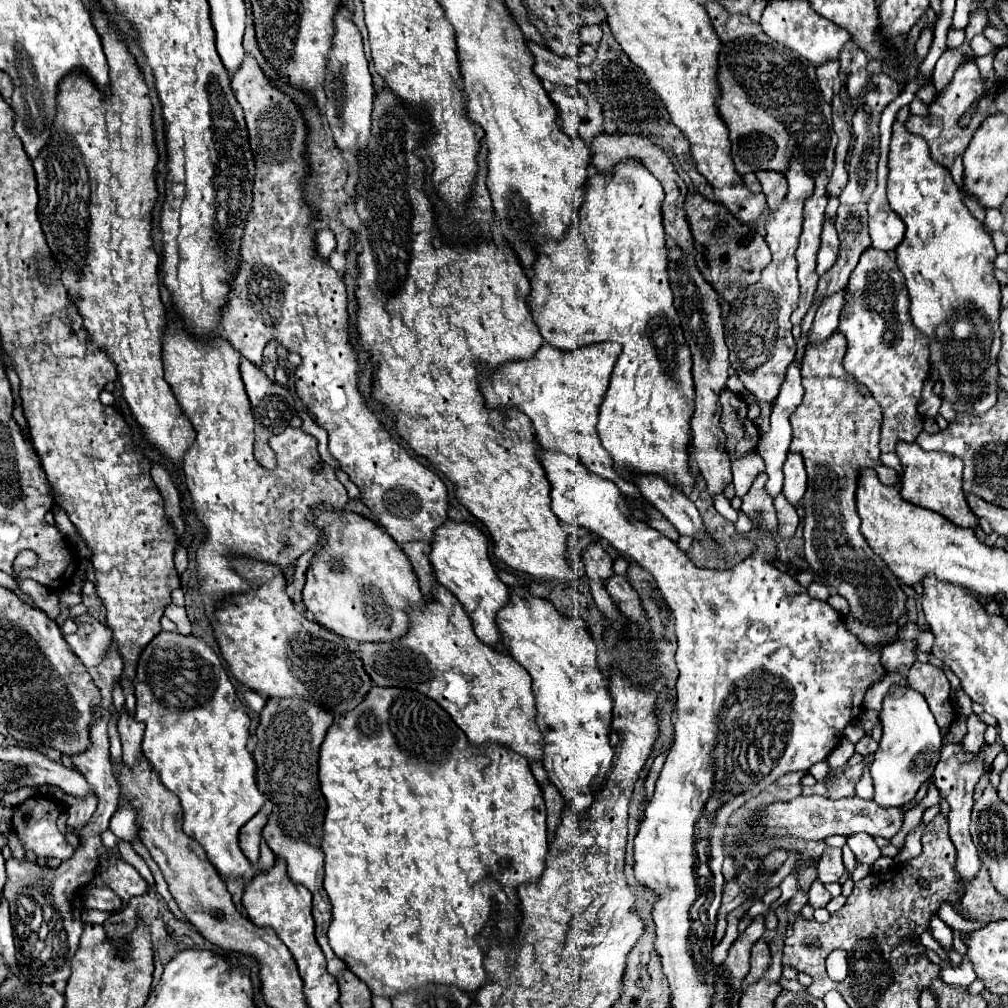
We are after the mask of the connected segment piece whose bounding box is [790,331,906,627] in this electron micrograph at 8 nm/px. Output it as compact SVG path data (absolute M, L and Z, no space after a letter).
M838 331L832 333L822 343L810 343L804 361L802 361L802 387L804 387L804 401L792 413L792 445L790 451L798 451L804 457L806 471L808 471L808 489L804 495L804 557L812 571L818 575L820 581L832 585L848 603L852 615L862 621L864 625L890 625L892 611L896 617L906 613L906 595L902 593L896 577L886 567L886 563L872 553L866 539L860 533L860 517L856 513L856 481L858 471L864 467L872 467L884 485L896 485L898 473L880 461L880 417L882 409L876 405L876 399L868 393L868 389L858 387L854 377L842 367L842 359L846 353L844 335Z

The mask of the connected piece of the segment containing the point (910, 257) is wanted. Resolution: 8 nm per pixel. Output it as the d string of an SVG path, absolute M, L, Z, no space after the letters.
M904 106L896 113L892 125L892 141L888 153L888 181L886 193L892 211L904 221L906 235L896 249L896 265L906 279L910 293L910 313L914 325L930 337L930 363L938 369L942 379L942 397L948 399L954 409L968 413L984 413L996 403L998 395L998 367L996 359L1000 353L1000 285L994 279L994 259L996 249L992 237L984 231L984 225L970 215L962 203L964 195L958 185L952 181L952 175L946 167L932 161L928 143L924 137L908 133L904 121L908 119L909 106Z

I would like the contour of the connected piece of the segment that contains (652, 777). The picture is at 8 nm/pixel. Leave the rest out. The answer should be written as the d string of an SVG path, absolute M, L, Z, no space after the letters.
M662 753L662 755L658 755L658 757L656 757L656 761L654 761L654 765L652 765L652 769L650 769L648 777L646 777L646 801L644 801L644 805L642 805L642 807L646 807L646 805L648 805L648 801L650 801L652 793L654 793L654 783L656 783L656 779L658 779L658 775L660 775L662 765L664 765L664 757L666 757L666 753Z

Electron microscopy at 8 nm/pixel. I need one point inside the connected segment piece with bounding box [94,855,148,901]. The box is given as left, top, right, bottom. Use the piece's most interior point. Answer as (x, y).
(123, 879)

